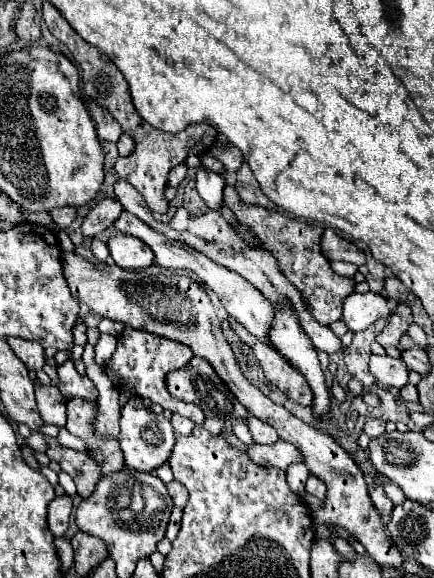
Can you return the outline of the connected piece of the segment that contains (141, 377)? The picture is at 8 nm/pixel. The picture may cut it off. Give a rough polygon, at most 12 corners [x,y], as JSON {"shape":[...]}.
{"shape":[[126,327],[104,365],[122,393],[204,423],[204,411],[166,391],[190,347]]}

